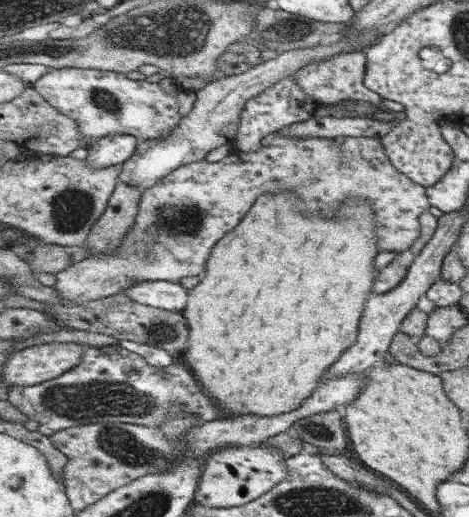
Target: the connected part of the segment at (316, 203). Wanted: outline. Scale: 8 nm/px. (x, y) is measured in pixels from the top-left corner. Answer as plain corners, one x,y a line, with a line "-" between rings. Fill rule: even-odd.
277,134
270,139
268,146
260,146
255,151
234,150
224,159
210,163
208,160
191,162
177,167
170,174
158,180
152,187
143,189
140,213
133,227
123,239
117,251
111,253
89,253
89,256
64,271
57,272
54,285
63,299
63,305
74,306
104,299
124,292
139,281
178,281
182,277
197,276
203,273
210,256
212,245
230,231
242,215
250,209
260,193
276,191
298,193
304,201
304,211
316,213
318,217
330,217
338,209
338,201
348,197
364,199
376,211
376,227
380,249
408,250
419,237
421,227
419,216
428,212
431,206
426,188
418,185
405,174
400,173
388,159
380,137
338,137
338,139
318,139
318,137
288,137

